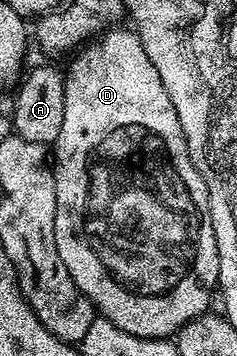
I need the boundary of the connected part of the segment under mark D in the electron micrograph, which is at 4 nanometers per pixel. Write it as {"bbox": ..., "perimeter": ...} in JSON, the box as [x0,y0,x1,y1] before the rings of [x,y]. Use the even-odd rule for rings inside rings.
{"bbox":[52,29,218,340],"perimeter":[[[111,29],[85,44],[69,60],[70,72],[67,70],[64,75],[64,125],[60,125],[60,137],[52,144],[56,181],[56,253],[60,253],[64,269],[68,269],[72,281],[76,281],[80,293],[93,301],[95,312],[101,318],[112,321],[116,329],[124,329],[124,333],[132,333],[134,337],[169,340],[177,336],[178,330],[188,321],[207,314],[212,285],[218,282],[216,233],[212,229],[208,189],[204,185],[204,177],[200,177],[196,165],[192,165],[186,138],[180,129],[180,117],[176,117],[176,105],[172,105],[168,89],[164,89],[164,81],[160,81],[160,73],[156,73],[156,65],[152,65],[148,53],[144,53],[144,45],[140,45],[138,36],[130,29],[118,30],[122,29]]]}

